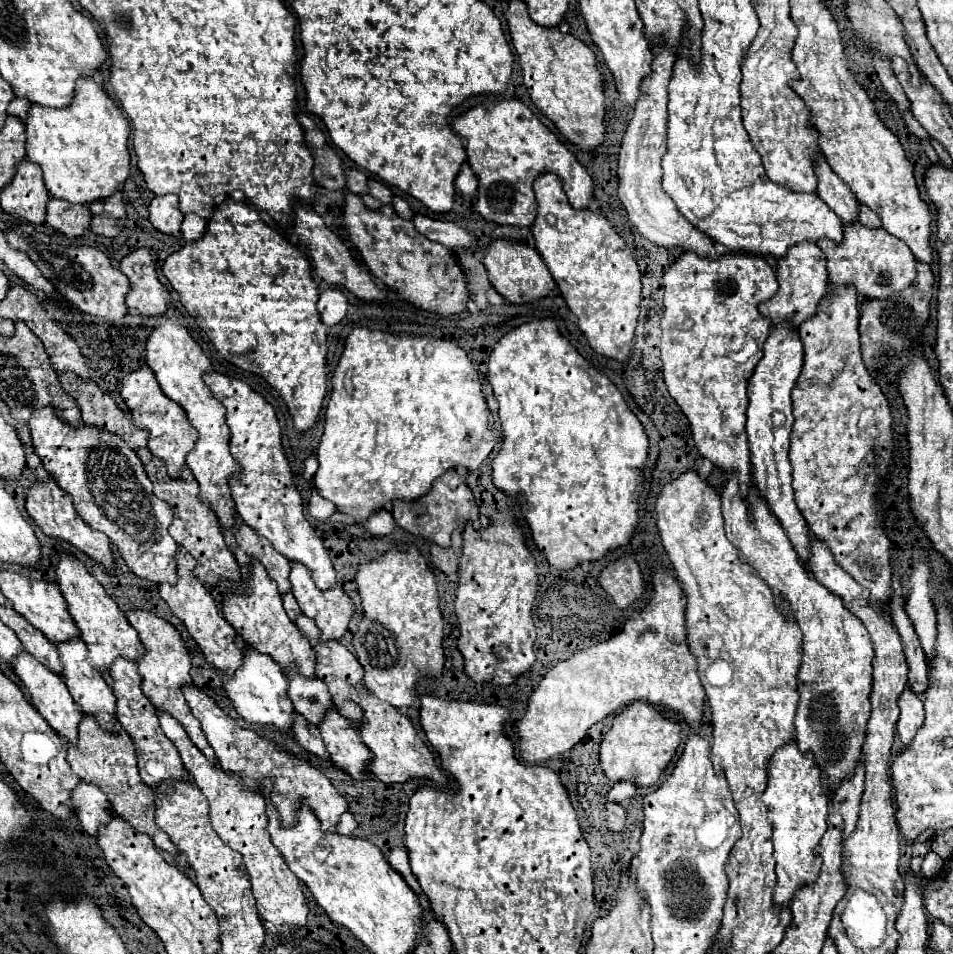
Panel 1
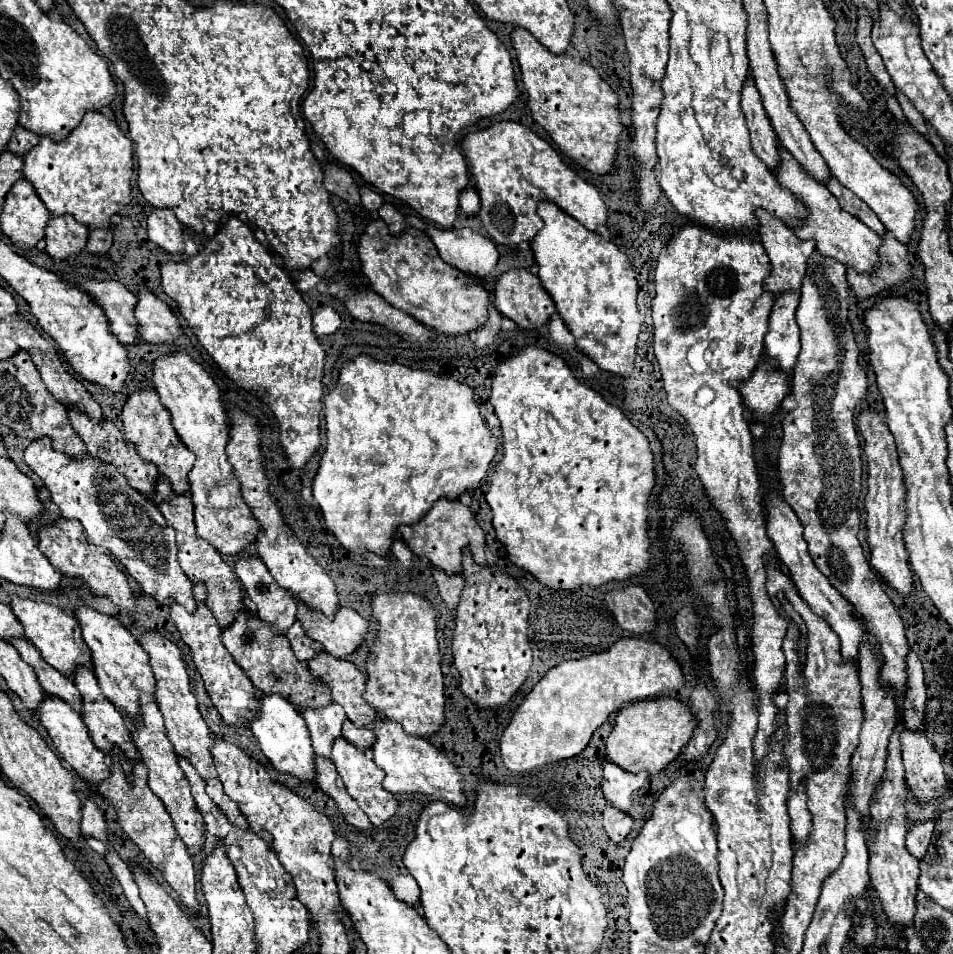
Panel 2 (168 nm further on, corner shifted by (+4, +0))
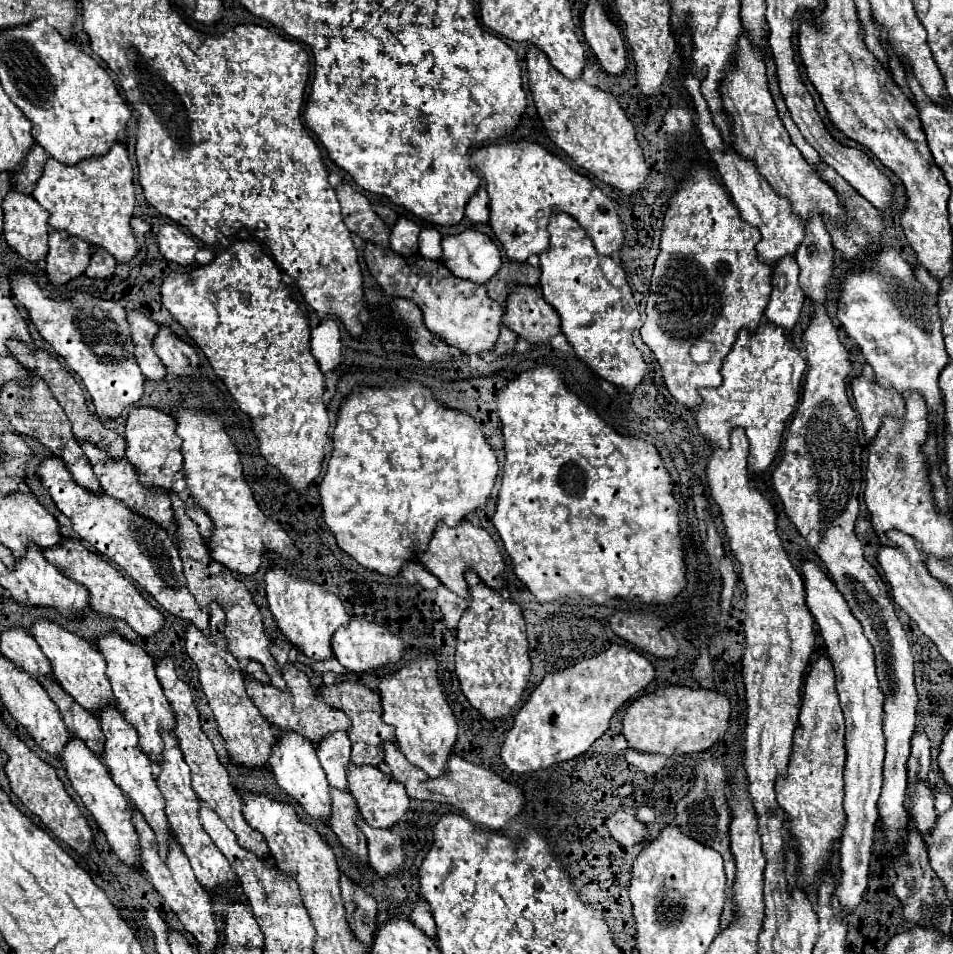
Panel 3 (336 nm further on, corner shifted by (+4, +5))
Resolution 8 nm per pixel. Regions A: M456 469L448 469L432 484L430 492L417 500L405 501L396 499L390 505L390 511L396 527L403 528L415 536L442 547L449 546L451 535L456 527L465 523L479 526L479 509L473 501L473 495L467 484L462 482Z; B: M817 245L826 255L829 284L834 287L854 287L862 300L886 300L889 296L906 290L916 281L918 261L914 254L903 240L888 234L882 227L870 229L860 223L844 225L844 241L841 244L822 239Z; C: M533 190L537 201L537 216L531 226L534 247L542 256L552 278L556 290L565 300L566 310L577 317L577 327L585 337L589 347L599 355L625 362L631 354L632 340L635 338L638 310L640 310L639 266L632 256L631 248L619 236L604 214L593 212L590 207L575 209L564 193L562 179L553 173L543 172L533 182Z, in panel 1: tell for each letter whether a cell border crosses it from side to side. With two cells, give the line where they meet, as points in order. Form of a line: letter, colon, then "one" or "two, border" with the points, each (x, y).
A: one
B: one
C: one

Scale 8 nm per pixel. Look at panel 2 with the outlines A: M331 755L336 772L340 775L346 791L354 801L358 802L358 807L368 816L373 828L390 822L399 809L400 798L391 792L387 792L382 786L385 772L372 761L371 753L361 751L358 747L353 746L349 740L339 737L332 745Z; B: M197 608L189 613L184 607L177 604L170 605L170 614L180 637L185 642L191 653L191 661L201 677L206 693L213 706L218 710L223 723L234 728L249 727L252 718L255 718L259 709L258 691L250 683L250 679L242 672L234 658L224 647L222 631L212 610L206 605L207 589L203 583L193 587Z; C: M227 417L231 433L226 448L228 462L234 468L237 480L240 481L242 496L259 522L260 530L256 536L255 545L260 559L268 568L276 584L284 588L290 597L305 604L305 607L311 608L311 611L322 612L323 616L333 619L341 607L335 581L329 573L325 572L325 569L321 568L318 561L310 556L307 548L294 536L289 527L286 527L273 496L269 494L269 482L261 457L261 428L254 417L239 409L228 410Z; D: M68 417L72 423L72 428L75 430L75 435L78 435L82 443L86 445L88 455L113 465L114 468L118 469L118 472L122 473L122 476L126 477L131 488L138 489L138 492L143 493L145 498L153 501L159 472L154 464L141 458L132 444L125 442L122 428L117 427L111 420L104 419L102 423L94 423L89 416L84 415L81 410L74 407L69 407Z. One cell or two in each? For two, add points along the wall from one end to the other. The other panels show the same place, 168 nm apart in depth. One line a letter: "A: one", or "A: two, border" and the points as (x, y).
A: one
B: one
C: one
D: one

